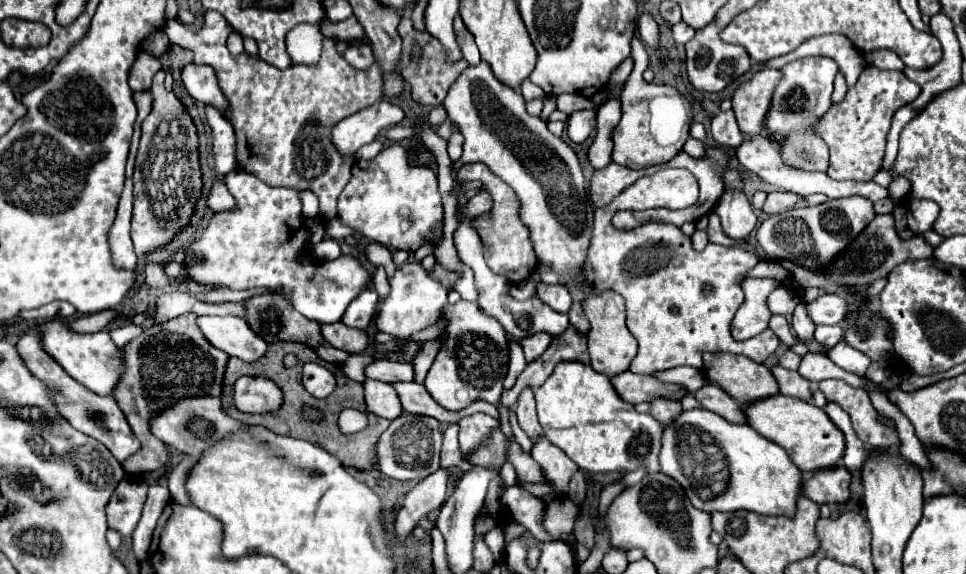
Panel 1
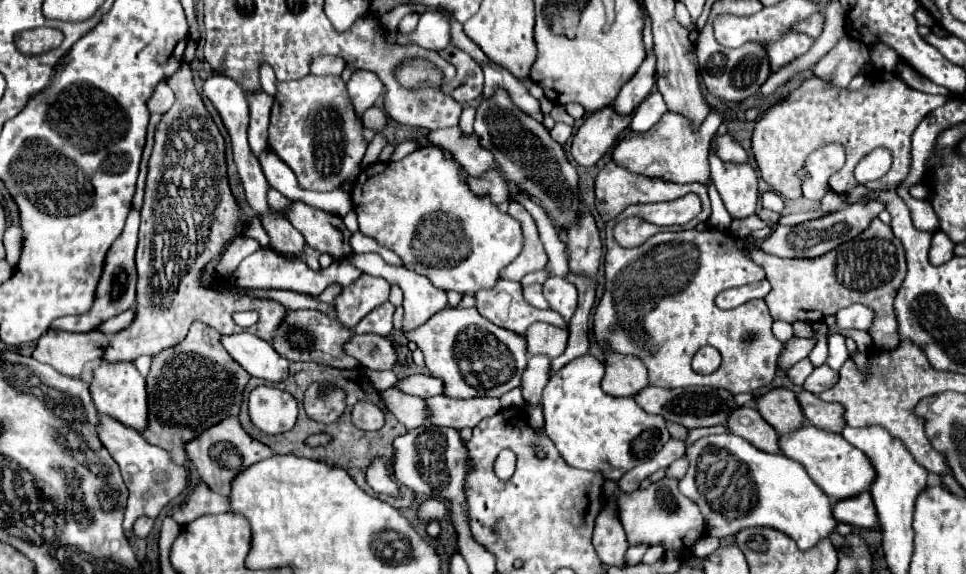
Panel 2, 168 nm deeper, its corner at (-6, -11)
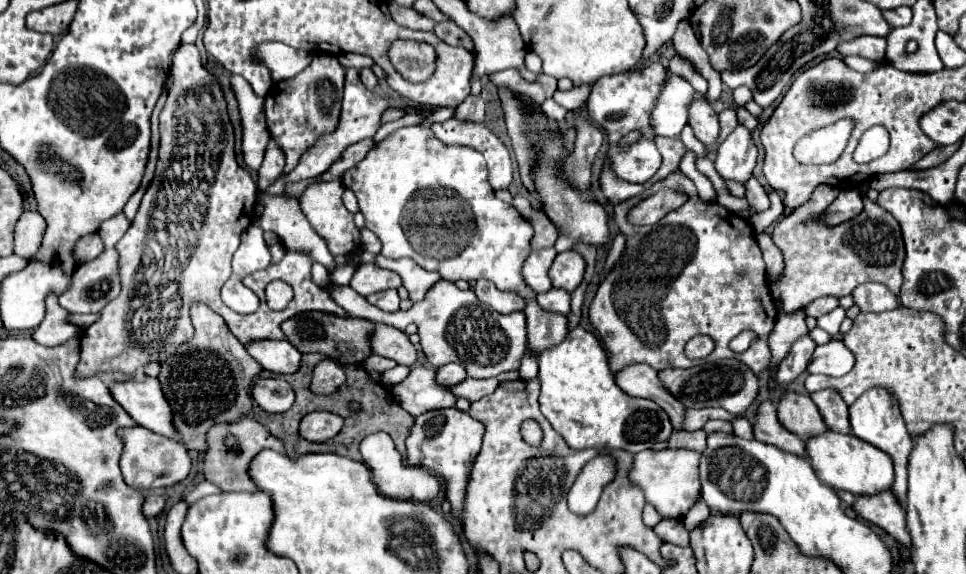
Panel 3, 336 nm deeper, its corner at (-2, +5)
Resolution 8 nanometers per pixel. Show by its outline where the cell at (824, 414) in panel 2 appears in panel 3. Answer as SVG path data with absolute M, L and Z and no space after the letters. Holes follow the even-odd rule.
M819 390L809 394L811 400L817 404L825 424L829 430L835 432L851 432L849 428L849 416L847 416L847 404L835 390Z

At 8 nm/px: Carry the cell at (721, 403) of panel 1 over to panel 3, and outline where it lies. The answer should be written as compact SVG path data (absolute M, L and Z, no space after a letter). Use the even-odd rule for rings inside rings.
M771 400L759 404L759 408L755 412L755 422L753 422L753 436L757 440L773 444L785 452L805 456L805 442L779 424L777 414L775 414L775 406Z

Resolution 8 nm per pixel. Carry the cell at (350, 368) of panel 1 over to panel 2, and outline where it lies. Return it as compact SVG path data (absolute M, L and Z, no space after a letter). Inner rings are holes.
M365 370L365 374L369 376L371 384L375 386L377 392L383 392L383 390L389 390L393 388L399 380L395 376L395 372L373 372L373 370Z

